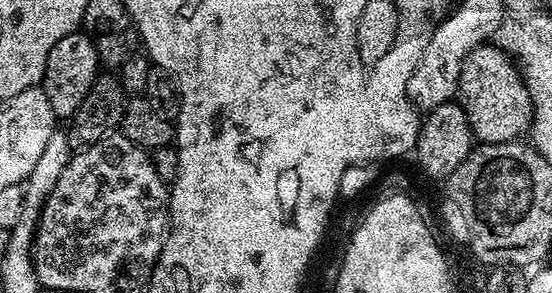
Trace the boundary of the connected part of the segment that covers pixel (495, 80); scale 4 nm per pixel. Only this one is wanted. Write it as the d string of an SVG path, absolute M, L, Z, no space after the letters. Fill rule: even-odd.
M489 45L487 47L488 54L480 54L484 52L473 52L469 54L468 58L464 62L464 67L460 70L460 85L458 87L458 101L460 104L461 109L464 110L465 117L468 118L469 128L472 130L473 139L477 143L500 143L500 142L515 142L521 136L520 133L523 132L524 129L526 131L533 125L532 123L532 101L530 100L530 94L527 91L526 84L523 82L521 78L521 71L518 69L517 63L515 61L508 59L506 55L503 54L502 51L499 50L498 47Z

